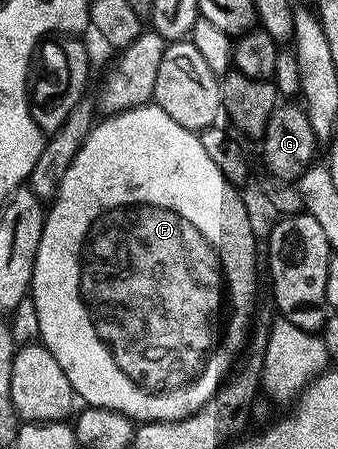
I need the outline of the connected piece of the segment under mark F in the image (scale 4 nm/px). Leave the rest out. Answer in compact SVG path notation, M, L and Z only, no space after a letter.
M154 102L131 108L125 112L105 115L103 119L92 125L86 142L82 142L78 154L74 154L74 162L70 162L70 170L66 170L66 174L62 178L60 192L56 195L56 199L51 201L44 217L42 242L38 242L38 258L34 262L32 291L30 293L38 312L39 343L44 344L46 350L50 350L50 354L54 354L54 359L58 362L58 366L62 366L66 378L70 378L70 386L73 392L87 407L114 410L118 414L128 416L134 422L151 422L153 420L174 422L202 410L202 406L206 406L206 402L210 402L212 395L228 379L238 357L245 351L246 345L249 343L250 327L248 328L248 323L252 320L252 303L256 300L256 236L252 233L252 220L248 217L248 208L244 205L243 198L236 192L239 191L222 174L222 170L218 170L218 166L214 166L214 161L206 155L206 150L202 147L199 135L178 126L178 122L174 122L174 118L170 118L170 114L166 114L166 110L162 110Z

